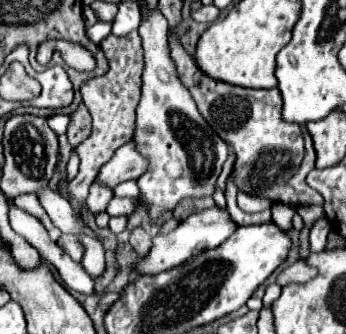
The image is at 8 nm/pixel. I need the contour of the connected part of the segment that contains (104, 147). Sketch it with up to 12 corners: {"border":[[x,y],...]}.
{"border":[[138,32],[100,42],[110,70],[82,84],[92,132],[70,182],[80,210],[90,184],[132,140],[144,56]]}

